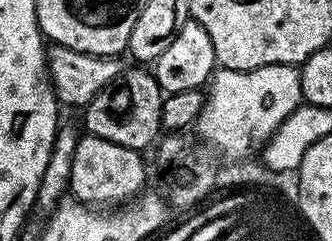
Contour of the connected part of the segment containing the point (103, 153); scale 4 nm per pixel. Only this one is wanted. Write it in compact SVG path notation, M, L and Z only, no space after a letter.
M87 133L81 134L78 149L74 149L74 165L70 165L68 186L71 194L79 202L89 205L127 204L145 190L144 182L148 179L148 171L144 168L144 158L141 152L126 149L126 145L114 145L114 141L106 141Z

